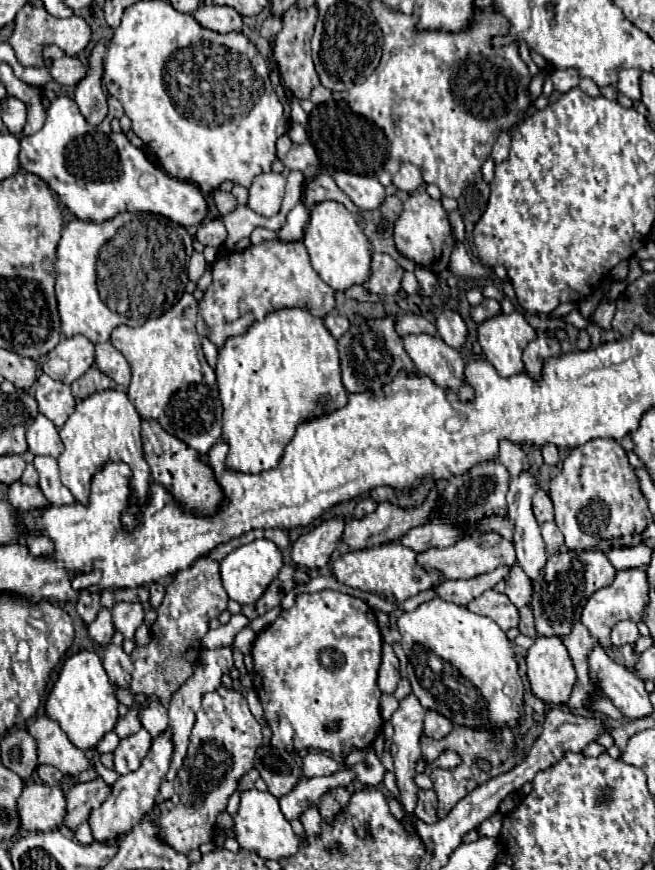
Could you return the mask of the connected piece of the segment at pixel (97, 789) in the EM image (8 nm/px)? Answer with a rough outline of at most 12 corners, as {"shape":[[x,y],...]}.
{"shape":[[101,778],[71,786],[63,826],[75,828],[101,806],[109,786]]}

